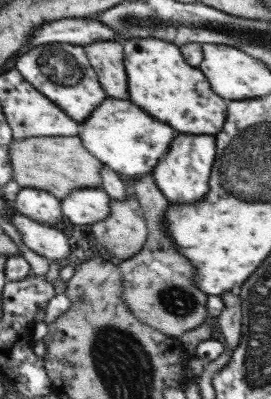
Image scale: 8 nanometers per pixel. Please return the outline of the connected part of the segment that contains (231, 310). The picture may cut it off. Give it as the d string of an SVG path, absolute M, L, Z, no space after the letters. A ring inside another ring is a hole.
M223 292L219 297L223 307L220 314L211 321L214 324L216 336L222 340L224 346L234 350L241 335L241 308L240 296L233 292Z

